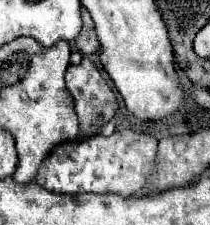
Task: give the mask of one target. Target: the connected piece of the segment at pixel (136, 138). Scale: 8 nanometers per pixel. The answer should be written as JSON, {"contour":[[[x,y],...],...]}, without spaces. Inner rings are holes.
{"contour":[[[122,130],[112,136],[92,136],[82,140],[78,146],[58,146],[52,150],[48,160],[38,172],[36,182],[60,194],[106,193],[112,192],[120,196],[132,196],[146,186],[150,176],[156,170],[156,136],[138,130]]]}

